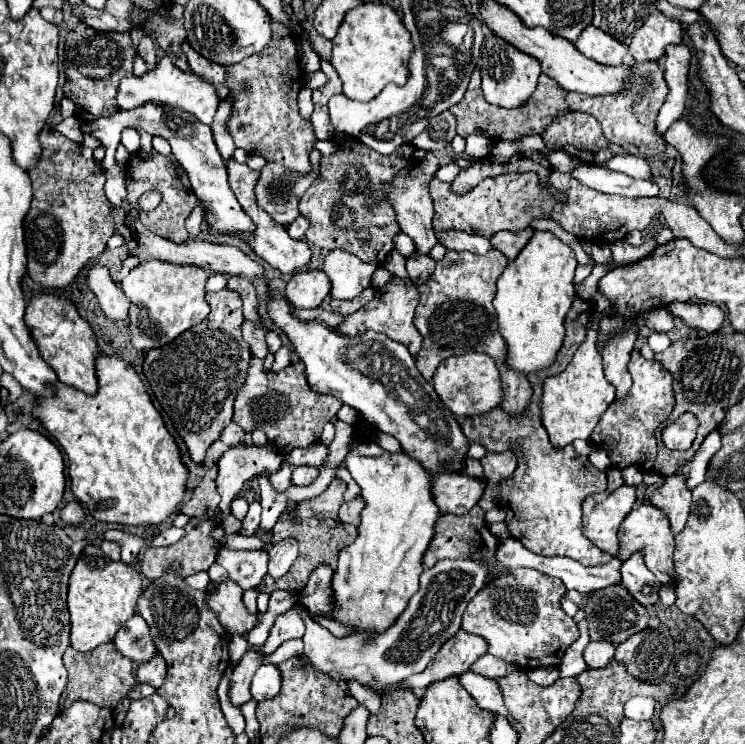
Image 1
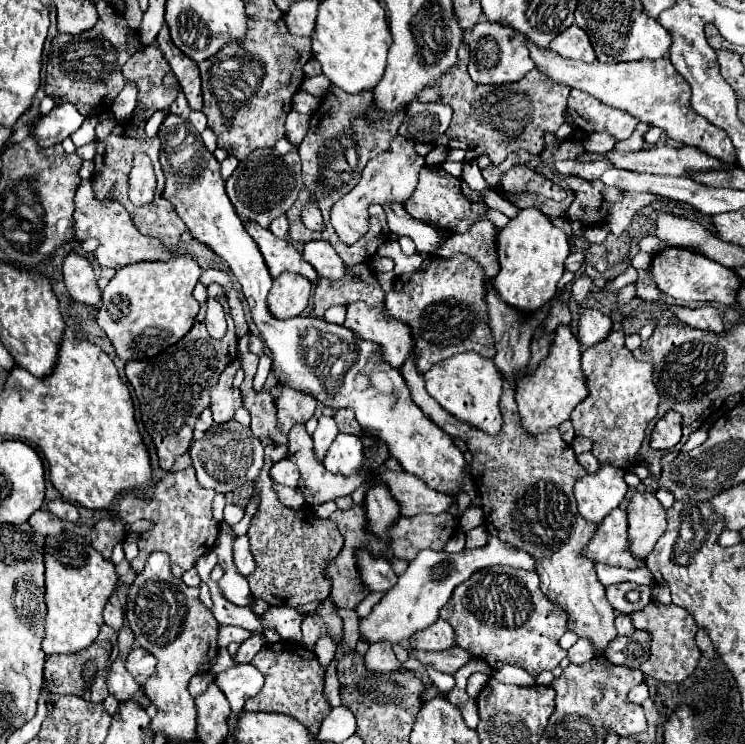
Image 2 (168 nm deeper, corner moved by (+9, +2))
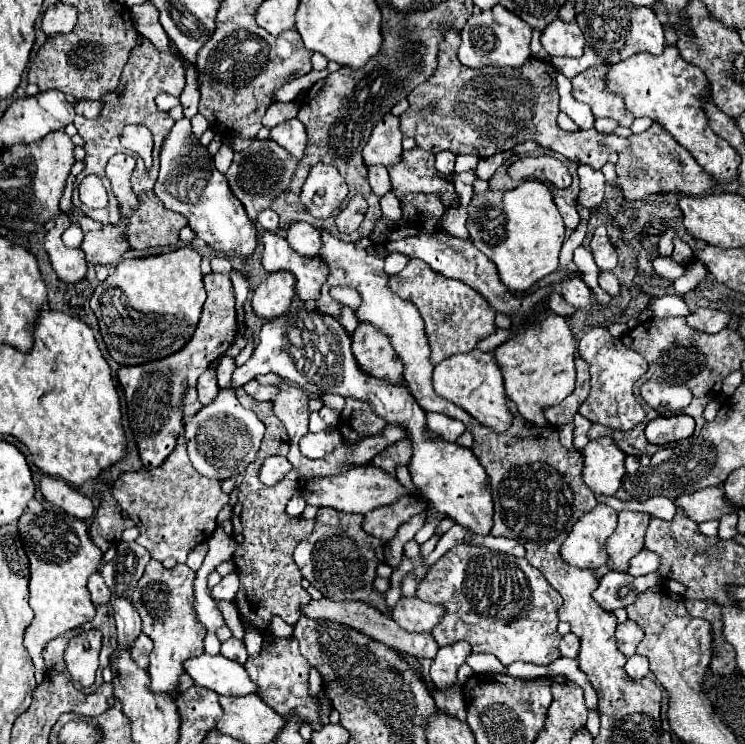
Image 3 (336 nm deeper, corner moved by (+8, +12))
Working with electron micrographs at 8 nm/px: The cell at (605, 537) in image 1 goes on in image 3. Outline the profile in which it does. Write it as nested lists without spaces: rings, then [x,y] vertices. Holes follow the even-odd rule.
[[[610,436],[590,440],[582,454],[584,484],[596,494],[614,496],[614,492],[622,486],[622,476],[626,474],[626,454],[616,446],[616,442]]]

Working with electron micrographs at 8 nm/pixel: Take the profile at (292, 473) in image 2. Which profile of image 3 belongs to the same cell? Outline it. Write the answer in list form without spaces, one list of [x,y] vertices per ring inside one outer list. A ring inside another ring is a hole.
[[[270,456],[270,458],[264,460],[264,464],[260,468],[260,482],[266,484],[266,486],[274,486],[290,470],[292,470],[292,464],[284,456]]]

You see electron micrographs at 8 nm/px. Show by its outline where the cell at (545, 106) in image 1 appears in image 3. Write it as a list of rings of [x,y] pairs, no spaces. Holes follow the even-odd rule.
[[[444,30],[444,40],[438,46],[438,68],[436,74],[414,88],[414,92],[408,96],[408,110],[400,116],[402,122],[402,134],[410,136],[416,140],[416,146],[430,152],[438,154],[442,150],[450,150],[452,154],[474,154],[478,158],[488,158],[498,152],[506,152],[514,148],[520,142],[536,142],[546,150],[558,152],[566,156],[570,162],[576,164],[588,164],[594,170],[600,170],[602,164],[608,160],[610,148],[614,152],[622,152],[628,146],[626,138],[618,138],[614,134],[600,134],[594,128],[592,130],[580,130],[580,132],[564,132],[556,124],[558,116],[558,90],[556,90],[556,68],[550,62],[538,60],[538,58],[528,58],[526,64],[520,68],[466,68],[458,62],[456,50],[458,50],[458,32],[456,30]],[[426,106],[434,106],[432,114],[424,114]]]

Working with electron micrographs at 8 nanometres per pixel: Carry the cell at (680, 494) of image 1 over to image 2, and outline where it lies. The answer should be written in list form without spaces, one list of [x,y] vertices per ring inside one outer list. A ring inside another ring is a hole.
[[[635,492],[629,506],[629,540],[633,556],[645,558],[667,530],[667,510],[651,492]]]

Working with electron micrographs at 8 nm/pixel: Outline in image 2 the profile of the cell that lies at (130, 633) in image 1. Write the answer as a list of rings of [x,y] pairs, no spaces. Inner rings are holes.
[[[107,604],[107,606],[105,606],[103,618],[105,618],[105,624],[107,624],[109,628],[113,628],[115,632],[119,632],[119,630],[123,628],[123,624],[125,624],[125,620],[123,620],[123,612],[121,612],[119,608],[115,608],[113,604]]]

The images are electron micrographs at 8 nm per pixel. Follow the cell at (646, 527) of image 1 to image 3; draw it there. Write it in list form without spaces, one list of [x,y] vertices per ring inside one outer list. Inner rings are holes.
[[[598,504],[576,520],[568,538],[560,546],[560,556],[566,564],[576,568],[600,568],[606,564],[606,550],[602,544],[614,532],[618,514],[606,506]]]

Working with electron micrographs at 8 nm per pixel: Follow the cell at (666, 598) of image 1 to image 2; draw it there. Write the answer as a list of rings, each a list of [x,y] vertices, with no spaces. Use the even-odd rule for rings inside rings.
[[[653,584],[651,598],[657,602],[663,602],[663,604],[671,604],[671,590],[665,584]]]

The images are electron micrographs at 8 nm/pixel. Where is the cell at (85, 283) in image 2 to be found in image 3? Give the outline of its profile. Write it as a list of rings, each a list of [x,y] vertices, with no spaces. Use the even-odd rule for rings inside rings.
[[[60,212],[58,218],[54,218],[54,228],[46,232],[44,248],[48,252],[50,264],[58,278],[62,282],[76,284],[86,276],[86,260],[80,252],[80,248],[66,248],[62,242],[62,232],[70,226],[70,216],[66,212]]]

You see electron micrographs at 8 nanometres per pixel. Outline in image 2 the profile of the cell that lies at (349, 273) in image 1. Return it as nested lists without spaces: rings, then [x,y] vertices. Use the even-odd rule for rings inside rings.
[[[309,242],[305,244],[303,258],[317,270],[319,278],[327,278],[331,282],[345,278],[347,264],[339,258],[339,254],[333,250],[329,242]]]

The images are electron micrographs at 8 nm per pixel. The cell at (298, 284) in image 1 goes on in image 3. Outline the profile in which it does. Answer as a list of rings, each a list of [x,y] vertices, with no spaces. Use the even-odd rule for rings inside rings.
[[[288,272],[270,274],[264,282],[260,282],[252,294],[252,310],[258,318],[278,318],[294,300],[294,276]]]

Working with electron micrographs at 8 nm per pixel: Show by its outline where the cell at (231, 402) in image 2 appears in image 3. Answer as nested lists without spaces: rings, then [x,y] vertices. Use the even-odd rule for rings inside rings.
[[[208,368],[196,384],[196,392],[198,392],[198,400],[202,404],[210,404],[210,400],[214,400],[214,396],[218,394],[218,384],[216,384],[216,370]]]

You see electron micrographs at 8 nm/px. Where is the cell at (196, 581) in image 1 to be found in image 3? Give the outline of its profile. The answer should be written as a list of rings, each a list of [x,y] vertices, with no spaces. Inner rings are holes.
[[[202,542],[202,544],[196,544],[196,546],[190,550],[188,558],[186,558],[186,564],[188,564],[188,568],[192,568],[192,570],[196,572],[196,568],[202,564],[202,560],[204,560],[206,552],[208,552],[208,544],[206,544],[206,542]]]

